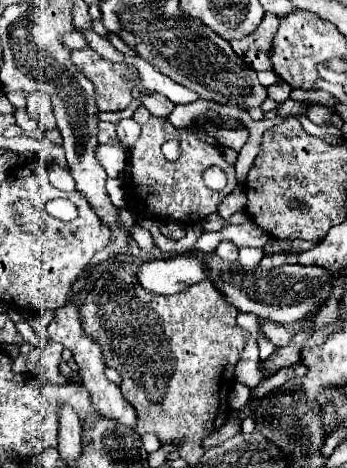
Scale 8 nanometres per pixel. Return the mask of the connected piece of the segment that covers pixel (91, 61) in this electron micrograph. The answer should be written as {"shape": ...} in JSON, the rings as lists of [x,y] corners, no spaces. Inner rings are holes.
{"shape":[[[89,47],[73,49],[71,63],[93,83],[99,111],[123,111],[131,103],[133,81],[141,79],[133,65],[111,63]]]}

